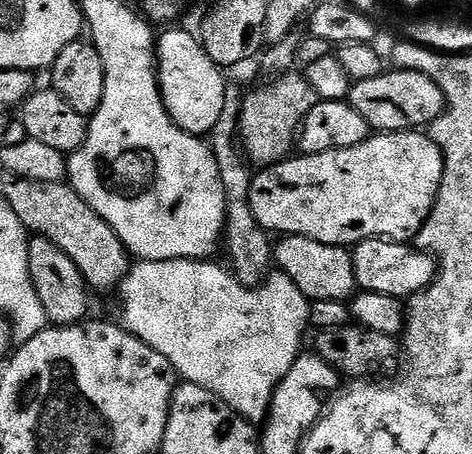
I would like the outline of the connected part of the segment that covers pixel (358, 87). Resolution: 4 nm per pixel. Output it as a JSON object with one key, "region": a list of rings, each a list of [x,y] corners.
{"region":[[[386,70],[384,74],[371,77],[370,80],[354,82],[349,89],[347,102],[367,121],[377,133],[390,131],[412,131],[428,128],[445,112],[445,95],[427,77],[418,71]]]}

